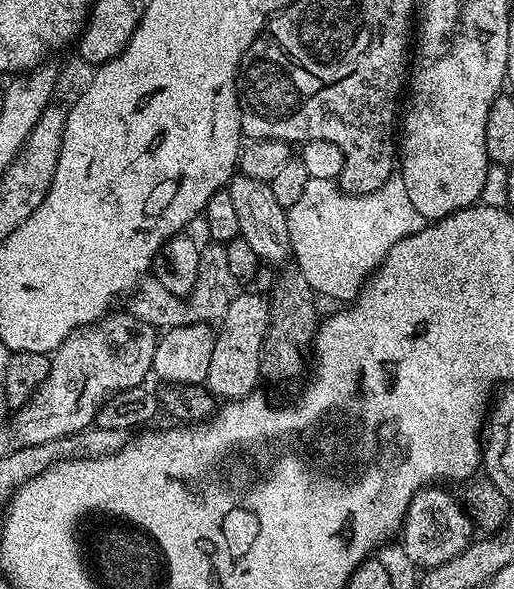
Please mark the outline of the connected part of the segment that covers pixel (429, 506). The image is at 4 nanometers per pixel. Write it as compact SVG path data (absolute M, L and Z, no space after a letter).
M430 485L409 502L404 524L399 532L405 555L420 569L438 567L462 555L474 542L475 522L473 516L458 500L448 495L448 490Z

